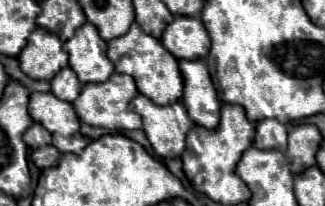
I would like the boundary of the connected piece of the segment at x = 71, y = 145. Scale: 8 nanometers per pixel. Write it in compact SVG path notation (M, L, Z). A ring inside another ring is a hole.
M54 133L52 137L54 137L54 143L52 143L52 145L54 145L60 153L80 153L80 151L90 143L90 139L84 137L84 135L80 135L80 133L70 135L70 137L64 137L64 135Z

